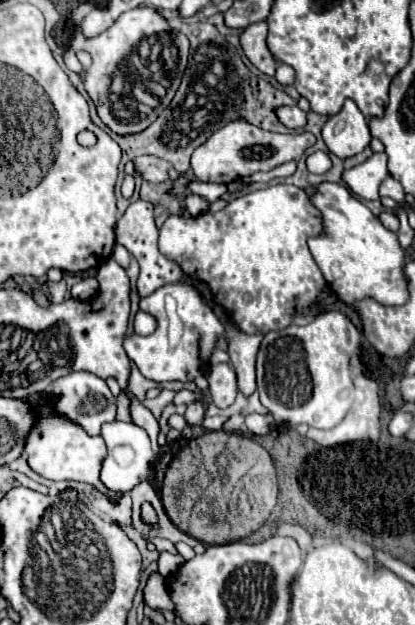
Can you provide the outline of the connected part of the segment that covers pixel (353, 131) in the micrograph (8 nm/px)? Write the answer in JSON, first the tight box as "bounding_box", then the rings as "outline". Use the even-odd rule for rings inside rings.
{"bounding_box":[323,100,371,160],"outline":[[[347,100],[341,112],[331,116],[323,126],[323,140],[329,152],[339,156],[341,160],[351,158],[363,152],[371,142],[367,118],[351,100]]]}

